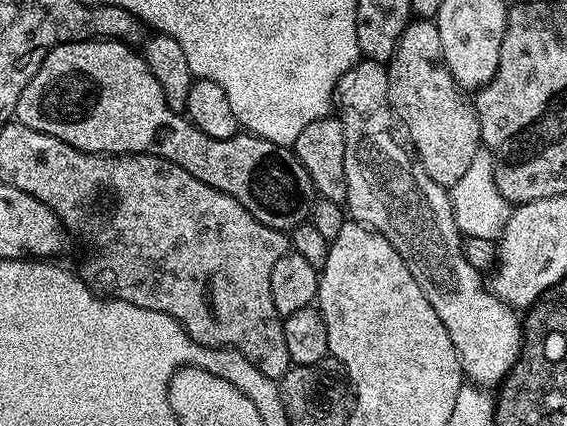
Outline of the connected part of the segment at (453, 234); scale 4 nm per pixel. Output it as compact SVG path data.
M358 60L337 80L335 105L345 136L343 171L347 175L347 195L344 204L348 216L368 229L381 233L383 239L387 239L387 243L399 251L403 263L407 263L411 275L415 275L415 283L419 283L423 295L427 295L427 303L431 303L431 307L435 307L435 315L443 319L443 327L447 327L447 335L457 352L462 374L477 385L500 386L521 354L522 318L518 310L500 301L492 288L487 287L486 282L485 285L481 282L482 270L473 267L465 258L463 235L455 221L450 190L427 175L411 152L406 134L399 128L397 114L389 102L388 68L379 61Z

